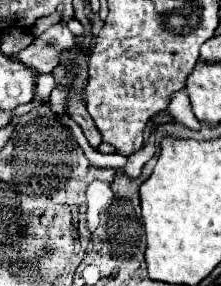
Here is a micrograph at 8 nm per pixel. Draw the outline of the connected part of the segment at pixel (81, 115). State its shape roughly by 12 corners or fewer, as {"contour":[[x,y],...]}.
{"contour":[[84,34],[60,54],[50,72],[56,88],[66,92],[68,116],[82,128],[92,148],[100,134],[84,106],[88,60]]}

